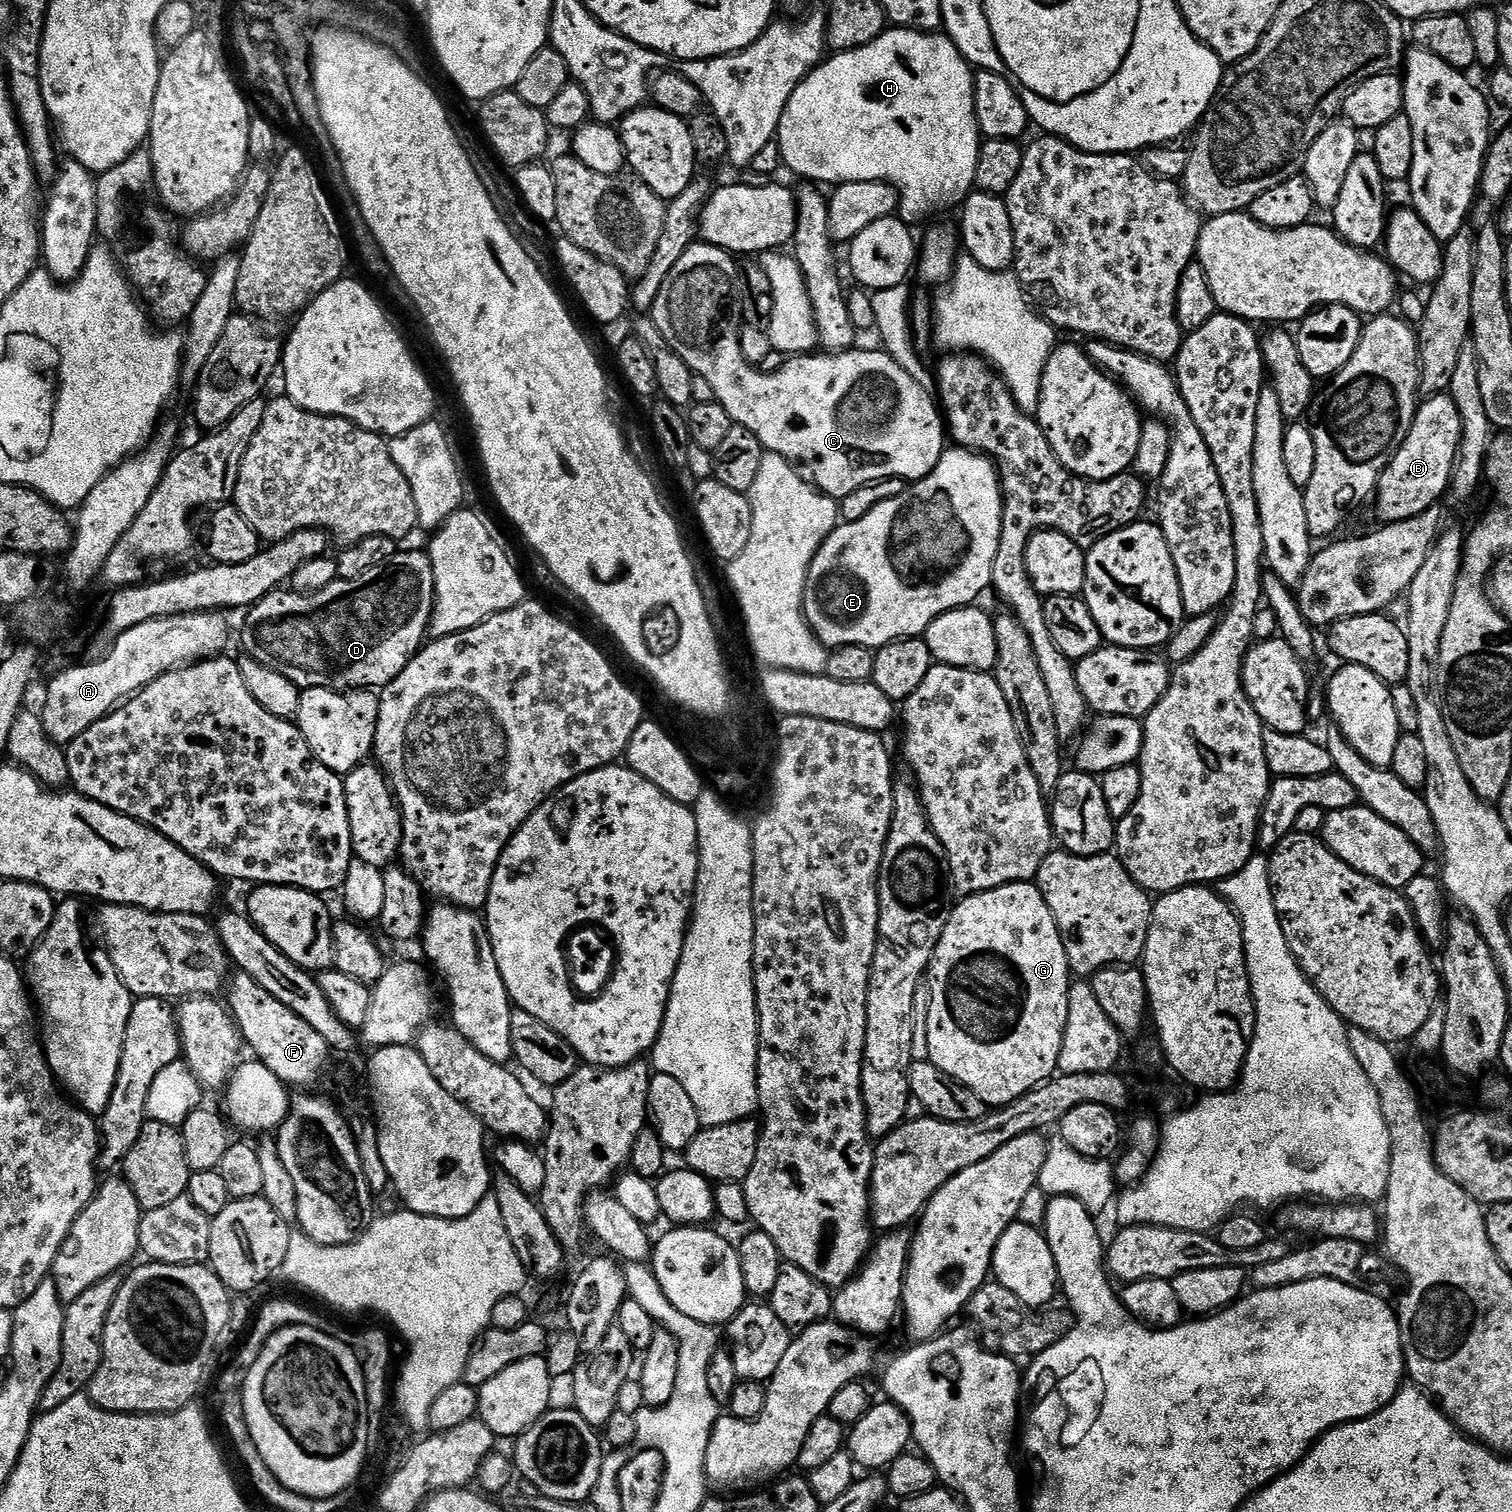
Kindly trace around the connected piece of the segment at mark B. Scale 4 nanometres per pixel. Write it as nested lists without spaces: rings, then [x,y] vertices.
[[[1432,394],[1428,400],[1416,409],[1416,417],[1412,419],[1412,425],[1408,431],[1408,437],[1402,442],[1398,454],[1386,466],[1376,483],[1374,501],[1376,500],[1376,512],[1381,516],[1384,524],[1393,524],[1414,518],[1422,514],[1428,508],[1437,503],[1436,500],[1443,492],[1449,491],[1452,482],[1452,470],[1456,467],[1456,461],[1460,454],[1460,439],[1462,438],[1462,418],[1458,414],[1458,406],[1447,394]]]

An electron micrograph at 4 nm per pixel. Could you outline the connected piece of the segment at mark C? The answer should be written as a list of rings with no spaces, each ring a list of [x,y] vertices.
[[[703,242],[692,244],[690,250],[686,250],[686,254],[682,254],[682,258],[678,258],[678,262],[674,265],[674,270],[670,270],[666,282],[662,282],[662,290],[650,313],[650,319],[656,324],[656,329],[662,334],[664,341],[682,358],[682,362],[686,362],[686,366],[690,366],[695,375],[706,378],[706,382],[710,382],[710,390],[714,390],[716,403],[724,407],[726,414],[730,414],[732,423],[741,424],[746,430],[750,430],[750,434],[754,434],[754,438],[758,438],[758,442],[762,442],[762,446],[767,451],[789,460],[795,466],[797,474],[807,484],[833,498],[849,496],[854,494],[854,490],[867,484],[875,484],[878,480],[898,479],[905,482],[915,482],[923,476],[929,476],[935,470],[937,462],[940,461],[940,455],[944,453],[946,447],[945,417],[933,397],[932,400],[928,397],[926,392],[928,390],[918,381],[912,379],[908,371],[902,366],[898,366],[898,362],[894,362],[894,358],[889,356],[887,352],[883,350],[877,350],[877,352],[849,350],[819,354],[820,356],[816,356],[817,354],[796,354],[788,358],[785,364],[774,373],[762,373],[753,365],[748,364],[746,358],[742,358],[740,329],[744,318],[744,286],[740,283],[740,269],[737,261],[732,260],[735,260],[733,253],[725,252],[723,248],[718,246]]]

